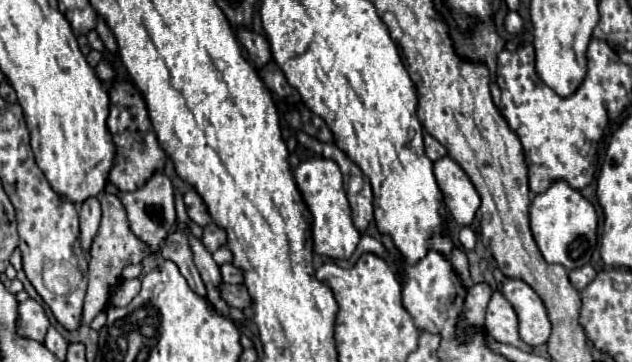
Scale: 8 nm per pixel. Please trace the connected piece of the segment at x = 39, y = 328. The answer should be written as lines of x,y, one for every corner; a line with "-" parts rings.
28,298
26,302
20,304
20,326
18,326
18,332
22,332
22,336
34,338
34,340
44,340
48,326
50,326
48,316
46,316
44,308
36,300

